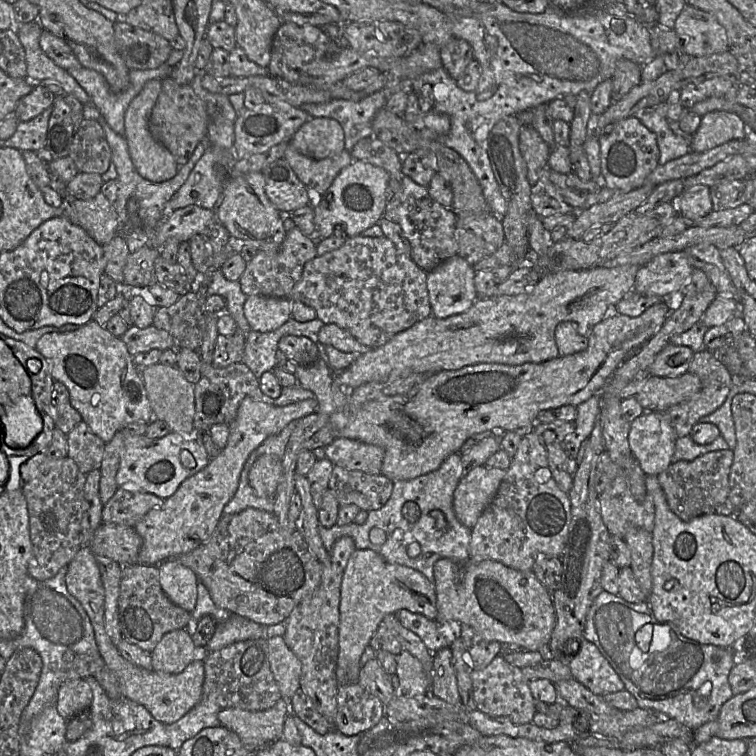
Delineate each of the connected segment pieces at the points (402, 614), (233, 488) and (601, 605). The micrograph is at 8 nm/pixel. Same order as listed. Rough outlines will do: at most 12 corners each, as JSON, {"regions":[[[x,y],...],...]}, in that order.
{"regions":[[[407,609],[396,615],[431,652],[450,647],[459,622],[440,625]],[[245,397],[226,446],[135,524],[137,563],[205,544],[250,454],[315,397]],[[603,590],[584,637],[638,707],[717,719],[742,649]]]}

